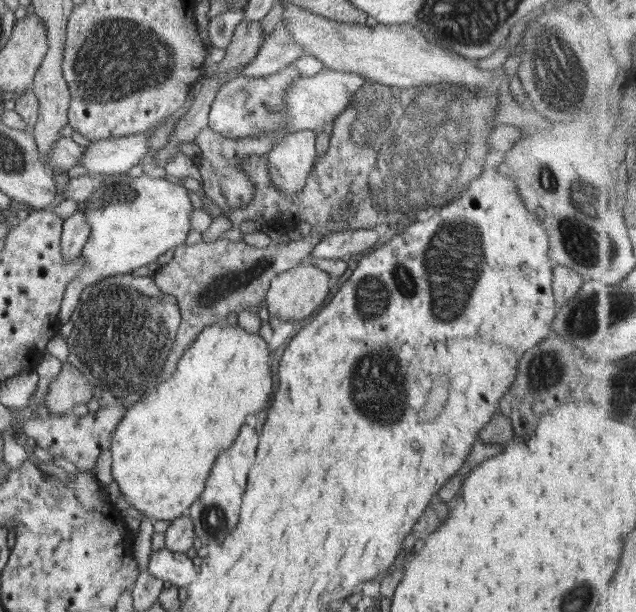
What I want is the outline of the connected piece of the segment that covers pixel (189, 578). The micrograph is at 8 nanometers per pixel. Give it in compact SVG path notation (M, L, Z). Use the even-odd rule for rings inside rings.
M170 550L151 552L148 571L160 580L171 582L172 587L186 588L195 581L197 568L185 553Z

